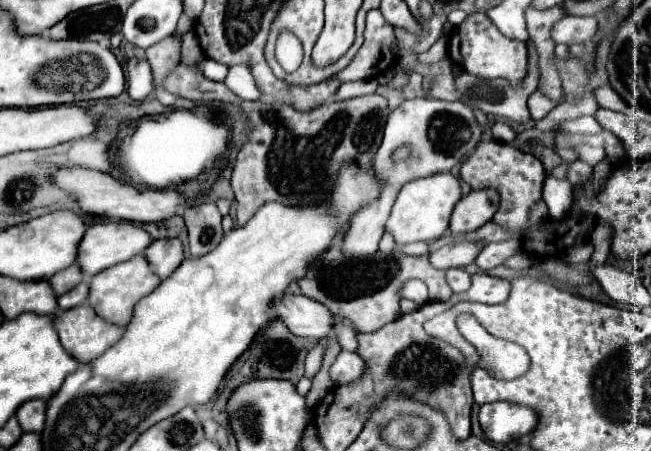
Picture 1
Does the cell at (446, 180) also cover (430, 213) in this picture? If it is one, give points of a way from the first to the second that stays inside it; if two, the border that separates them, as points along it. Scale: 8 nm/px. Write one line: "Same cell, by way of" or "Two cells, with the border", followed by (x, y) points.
Same cell, by way of (436, 197)

